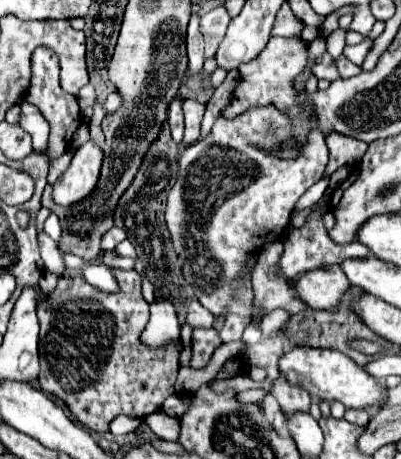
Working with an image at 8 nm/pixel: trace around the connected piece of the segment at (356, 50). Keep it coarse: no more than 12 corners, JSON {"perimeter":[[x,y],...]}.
{"perimeter":[[369,39],[359,45],[345,45],[349,61],[361,65],[371,47]]}

